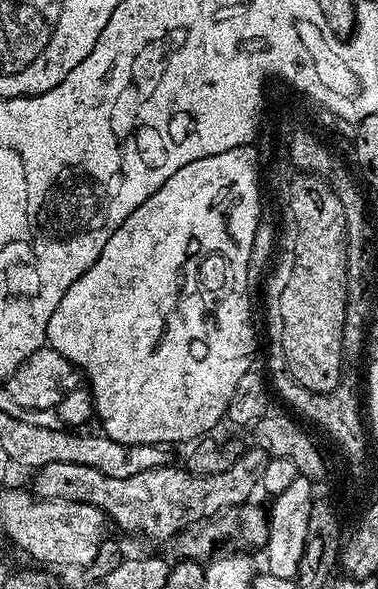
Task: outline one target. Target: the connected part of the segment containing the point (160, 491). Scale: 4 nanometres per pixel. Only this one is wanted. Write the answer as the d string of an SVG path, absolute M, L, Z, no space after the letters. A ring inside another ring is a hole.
M258 448L244 449L233 468L225 468L225 472L213 476L190 474L175 464L137 472L137 476L128 478L105 476L103 472L85 468L83 464L45 464L34 471L35 479L30 489L36 498L60 498L95 506L121 529L140 534L151 542L167 542L170 538L171 541L178 539L180 534L190 531L196 524L214 519L211 517L222 510L230 511L244 505L250 499L247 497L257 490L268 457Z

